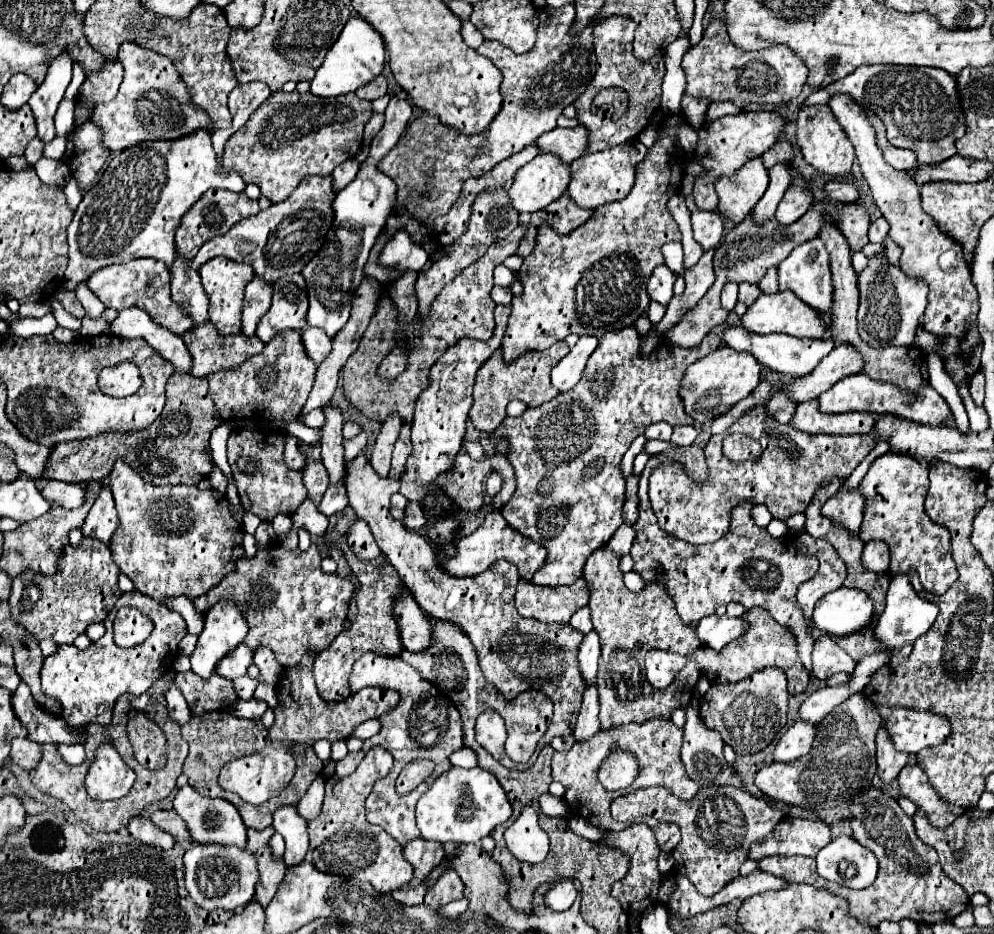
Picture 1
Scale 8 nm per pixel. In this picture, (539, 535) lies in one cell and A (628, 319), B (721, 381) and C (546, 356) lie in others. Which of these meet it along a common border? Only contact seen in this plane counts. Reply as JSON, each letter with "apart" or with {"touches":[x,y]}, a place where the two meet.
{"A":{"touches":[616,331]},"B":{"touches":[683,378]},"C":{"touches":[543,403]}}

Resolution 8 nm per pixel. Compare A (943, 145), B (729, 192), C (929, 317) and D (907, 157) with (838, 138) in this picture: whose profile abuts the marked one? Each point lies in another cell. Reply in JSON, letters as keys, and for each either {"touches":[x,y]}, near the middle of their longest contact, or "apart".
{"A":{"touches":[815,104]},"B":"apart","C":{"touches":[843,131]},"D":"apart"}

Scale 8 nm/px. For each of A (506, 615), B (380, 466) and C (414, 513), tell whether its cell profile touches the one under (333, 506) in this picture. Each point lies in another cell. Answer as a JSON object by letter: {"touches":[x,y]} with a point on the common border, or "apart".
{"A":{"touches":[346,494]},"B":"apart","C":"apart"}

